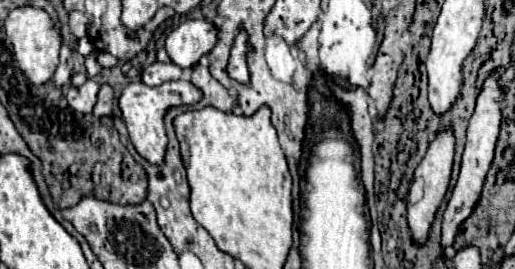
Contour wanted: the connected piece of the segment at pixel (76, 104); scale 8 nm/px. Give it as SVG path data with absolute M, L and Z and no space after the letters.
M87 79L81 87L71 87L67 93L67 101L73 109L81 111L81 113L91 113L93 105L97 101L97 91L99 85L93 79Z

